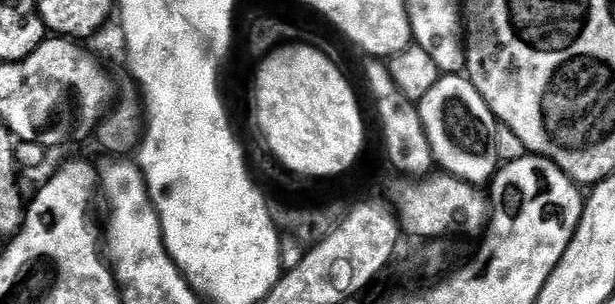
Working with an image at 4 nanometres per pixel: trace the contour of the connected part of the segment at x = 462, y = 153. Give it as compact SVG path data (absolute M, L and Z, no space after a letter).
M441 74L440 80L418 100L432 158L447 174L473 185L484 185L498 170L496 163L496 127L498 120L482 101L482 93L463 74Z

